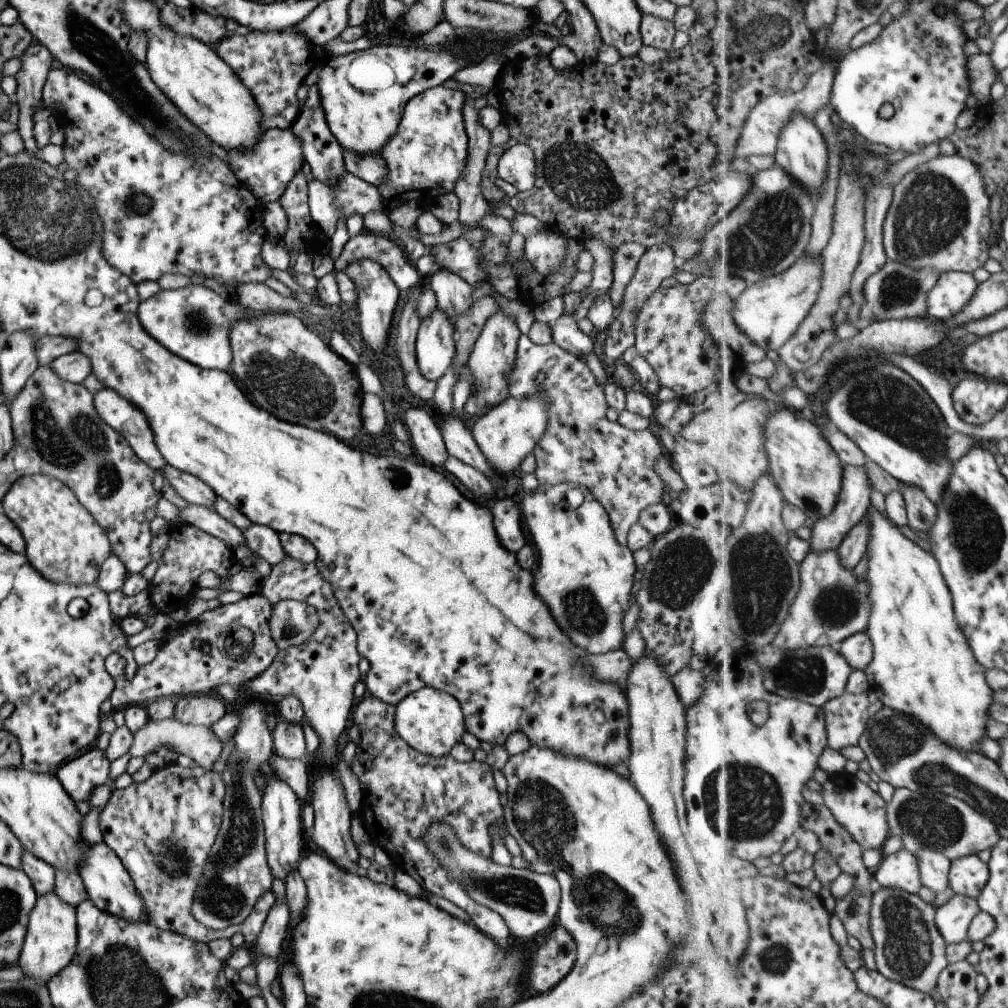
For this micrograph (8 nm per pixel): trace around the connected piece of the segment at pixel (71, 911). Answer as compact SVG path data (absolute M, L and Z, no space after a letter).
M55 892L37 898L16 965L20 966L24 977L28 980L36 980L48 986L48 980L54 978L58 972L62 972L78 950L77 916L75 906L66 904Z

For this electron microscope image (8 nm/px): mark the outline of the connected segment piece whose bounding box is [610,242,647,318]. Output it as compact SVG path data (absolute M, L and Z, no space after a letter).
M624 243L613 252L613 284L610 288L612 306L614 306L614 318L619 313L623 303L624 293L628 283L636 272L638 263L647 247L640 243Z

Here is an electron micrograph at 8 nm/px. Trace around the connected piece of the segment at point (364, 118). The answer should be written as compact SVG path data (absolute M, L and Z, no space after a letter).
M384 45L319 61L318 92L330 132L343 150L380 155L386 142L398 132L408 101L453 78L468 64L471 49L467 45L448 48Z

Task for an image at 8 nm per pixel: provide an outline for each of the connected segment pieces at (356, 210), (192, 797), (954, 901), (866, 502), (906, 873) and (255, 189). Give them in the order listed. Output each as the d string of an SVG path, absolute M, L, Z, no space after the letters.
M348 171L342 176L342 180L338 180L336 186L332 186L332 188L320 180L313 179L312 182L308 183L308 196L310 216L318 224L320 232L328 238L333 235L336 226L338 226L340 212L344 212L344 216L347 217L352 216L352 214L364 215L368 212L386 212L384 198L382 198L377 186Z
M170 763L164 765L164 768L153 771L150 777L141 783L132 783L123 790L116 789L99 814L100 832L104 837L104 843L114 850L124 868L128 870L134 888L142 898L148 923L204 944L216 939L228 940L233 934L240 932L244 934L245 943L251 948L257 941L268 913L275 903L271 893L259 898L259 904L252 908L252 912L242 924L232 925L224 930L212 930L200 924L192 916L192 902L198 888L198 878L202 876L210 848L217 839L221 827L224 796L226 796L226 786L216 771L201 766L184 768L178 763Z
M956 894L938 909L937 924L948 944L969 940L976 916L982 912L979 898Z
M848 464L845 467L844 490L840 496L840 504L830 518L819 520L813 529L813 538L811 544L815 552L828 552L828 550L839 550L842 543L848 538L852 529L860 523L872 508L872 489L874 484L870 482L867 466L858 466L858 464Z
M905 848L888 855L875 878L877 886L896 888L917 895L925 885L919 857Z
M292 128L286 130L265 130L264 134L258 138L258 142L252 148L242 148L242 150L228 150L228 162L230 168L236 175L238 180L244 182L254 196L258 197L264 204L268 202L276 202L280 197L290 180L302 170L304 154L302 154L302 146L300 140L296 138L296 134L292 132Z

